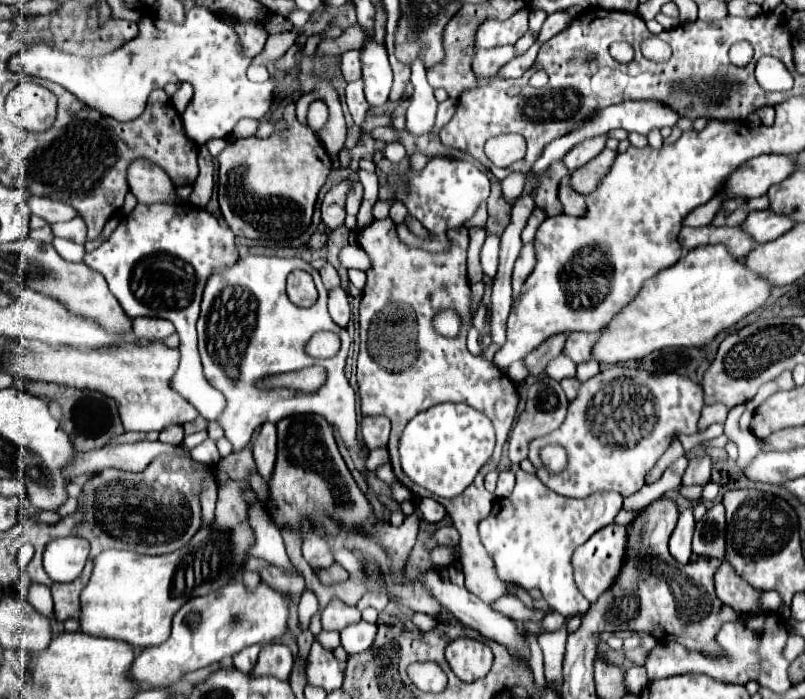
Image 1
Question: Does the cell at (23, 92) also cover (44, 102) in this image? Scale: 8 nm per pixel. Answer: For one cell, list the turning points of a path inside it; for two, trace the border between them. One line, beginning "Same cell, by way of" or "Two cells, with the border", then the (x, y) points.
Same cell, by way of (43, 103)

